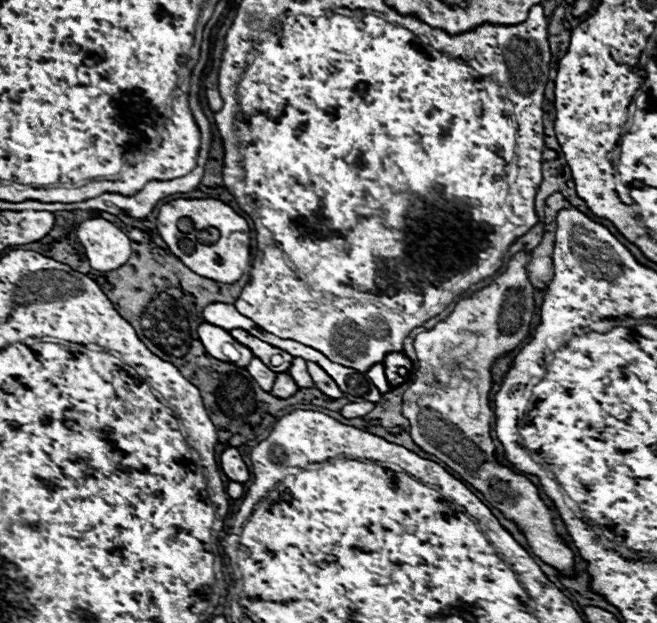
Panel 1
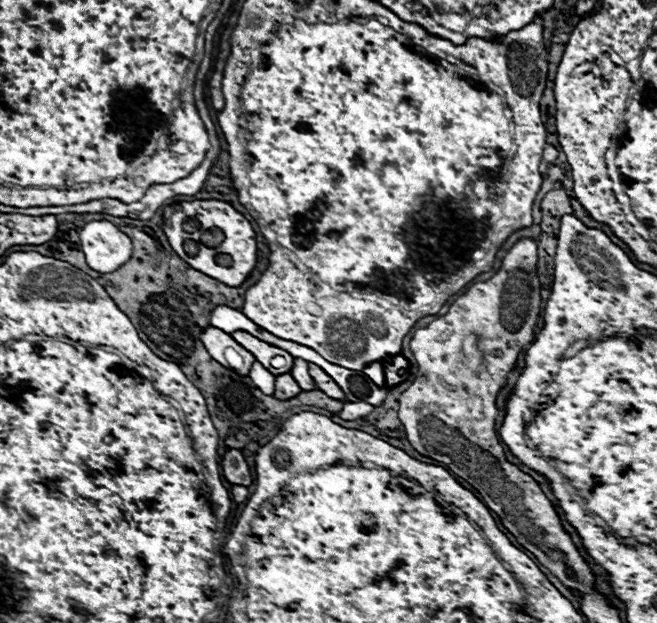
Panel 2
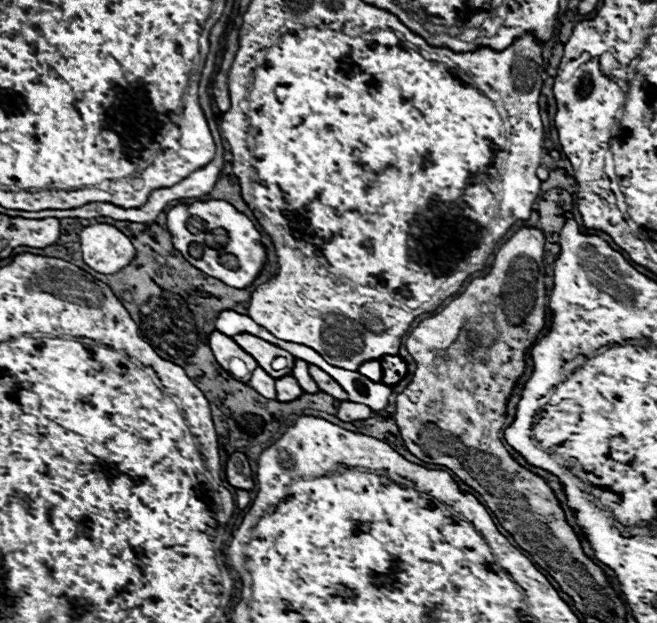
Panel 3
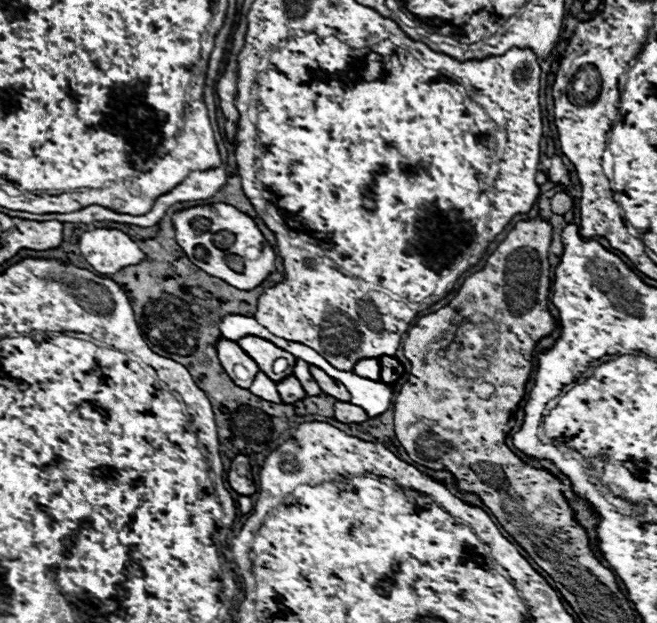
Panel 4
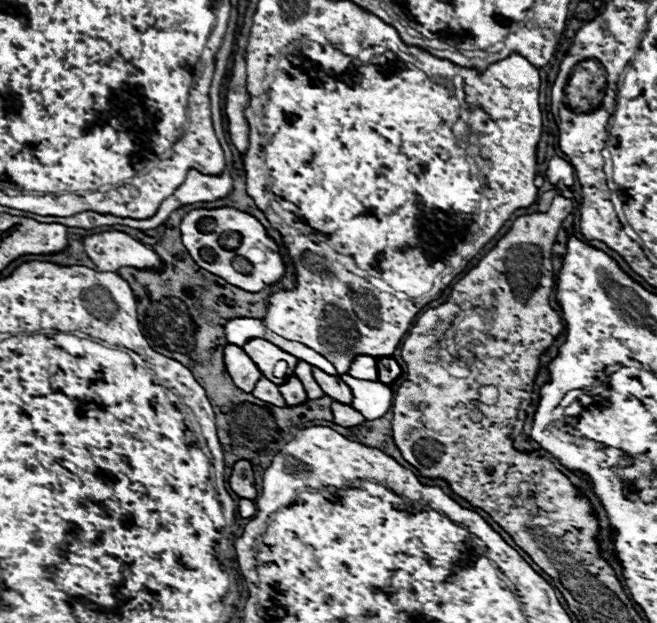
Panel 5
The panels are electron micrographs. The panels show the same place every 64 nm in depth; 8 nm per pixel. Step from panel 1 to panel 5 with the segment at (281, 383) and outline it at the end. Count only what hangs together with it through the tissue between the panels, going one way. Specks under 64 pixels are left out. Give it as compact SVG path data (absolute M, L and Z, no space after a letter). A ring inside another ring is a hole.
M294 376L288 378L288 382L284 382L284 384L280 386L280 394L284 396L284 402L286 402L288 406L296 406L296 404L300 404L302 400L306 400L306 392L304 392L300 380L294 378Z

